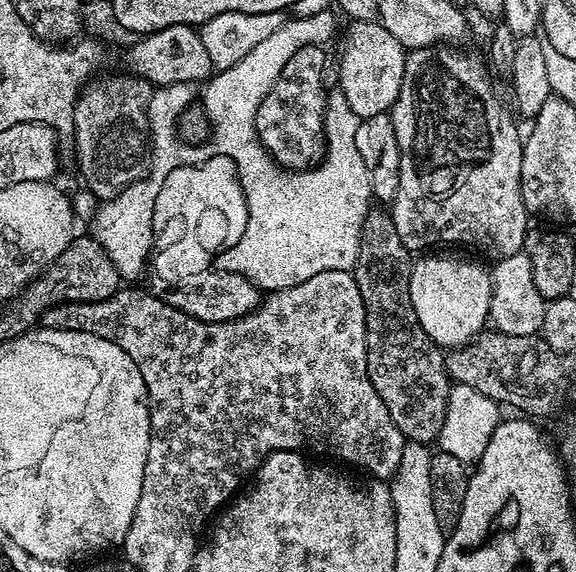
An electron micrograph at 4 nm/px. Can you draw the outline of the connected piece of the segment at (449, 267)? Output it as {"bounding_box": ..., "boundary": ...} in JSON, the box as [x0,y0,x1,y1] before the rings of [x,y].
{"bounding_box":[410,254,492,350],"boundary":[[[424,254],[421,260],[417,259],[412,266],[410,274],[410,302],[414,306],[414,314],[418,314],[418,322],[422,322],[422,330],[426,330],[426,334],[434,343],[440,345],[441,349],[451,350],[459,348],[462,344],[467,344],[469,340],[480,335],[482,329],[489,323],[488,310],[490,308],[490,298],[492,297],[492,277],[487,267],[483,268],[480,264],[475,264],[472,260],[459,260],[456,256],[428,256],[432,254]]]}

